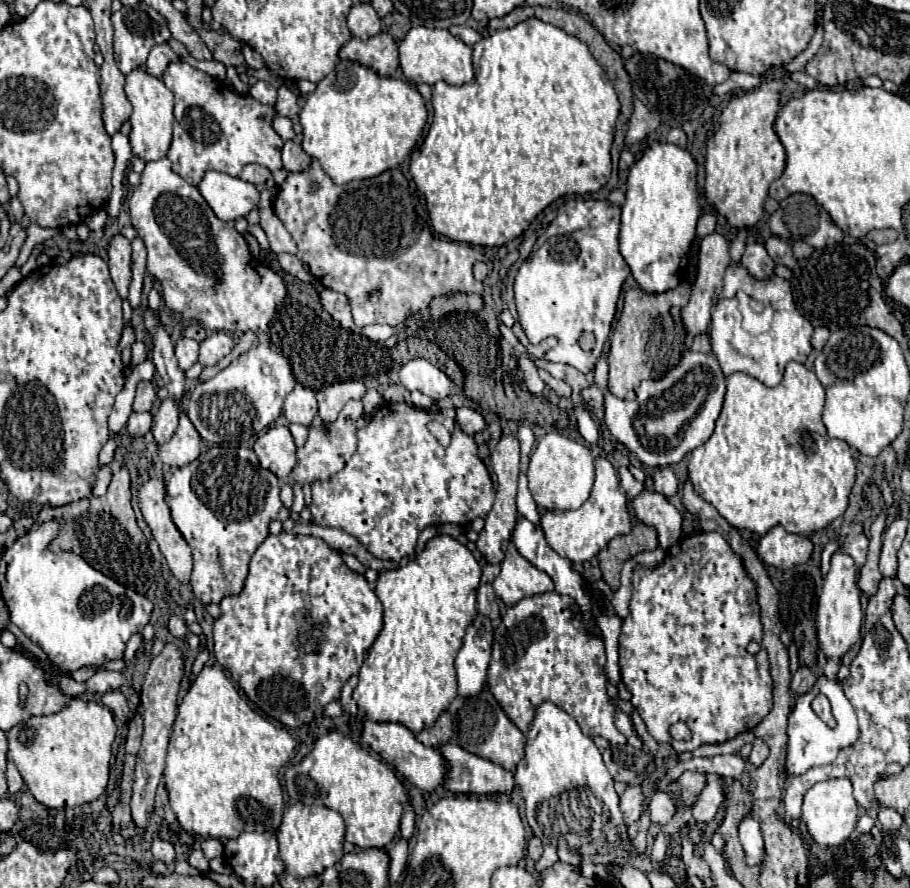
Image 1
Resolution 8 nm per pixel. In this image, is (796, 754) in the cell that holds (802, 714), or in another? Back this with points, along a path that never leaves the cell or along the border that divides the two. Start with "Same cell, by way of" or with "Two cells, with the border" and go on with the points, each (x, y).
Same cell, by way of (795, 753)

